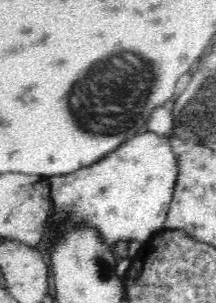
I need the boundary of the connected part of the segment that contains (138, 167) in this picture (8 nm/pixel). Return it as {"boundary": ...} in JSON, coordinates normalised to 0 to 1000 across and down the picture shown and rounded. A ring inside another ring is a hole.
{"boundary":[[[657,439],[546,485],[491,525],[380,551],[324,578],[231,591],[236,700],[269,736],[398,739],[454,759],[509,815],[546,795],[690,799],[764,756],[824,587],[824,521],[787,482],[787,446]]]}

